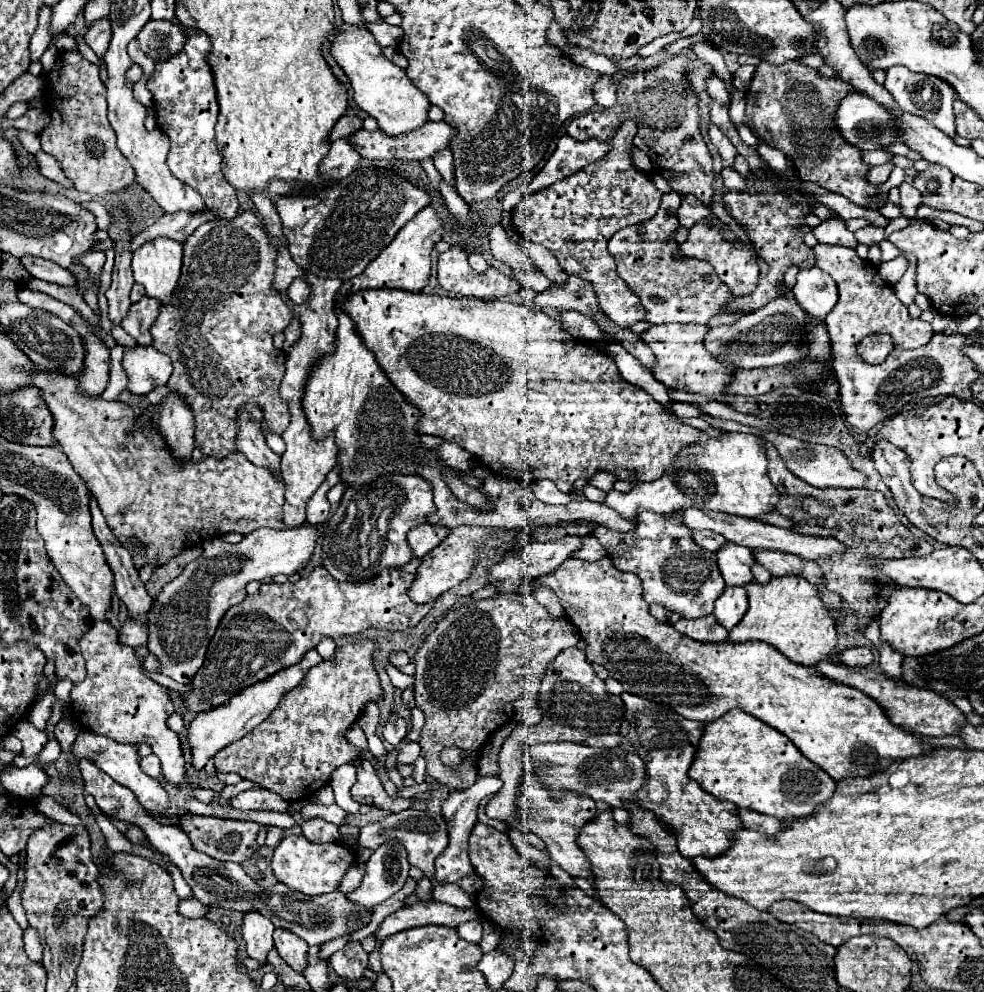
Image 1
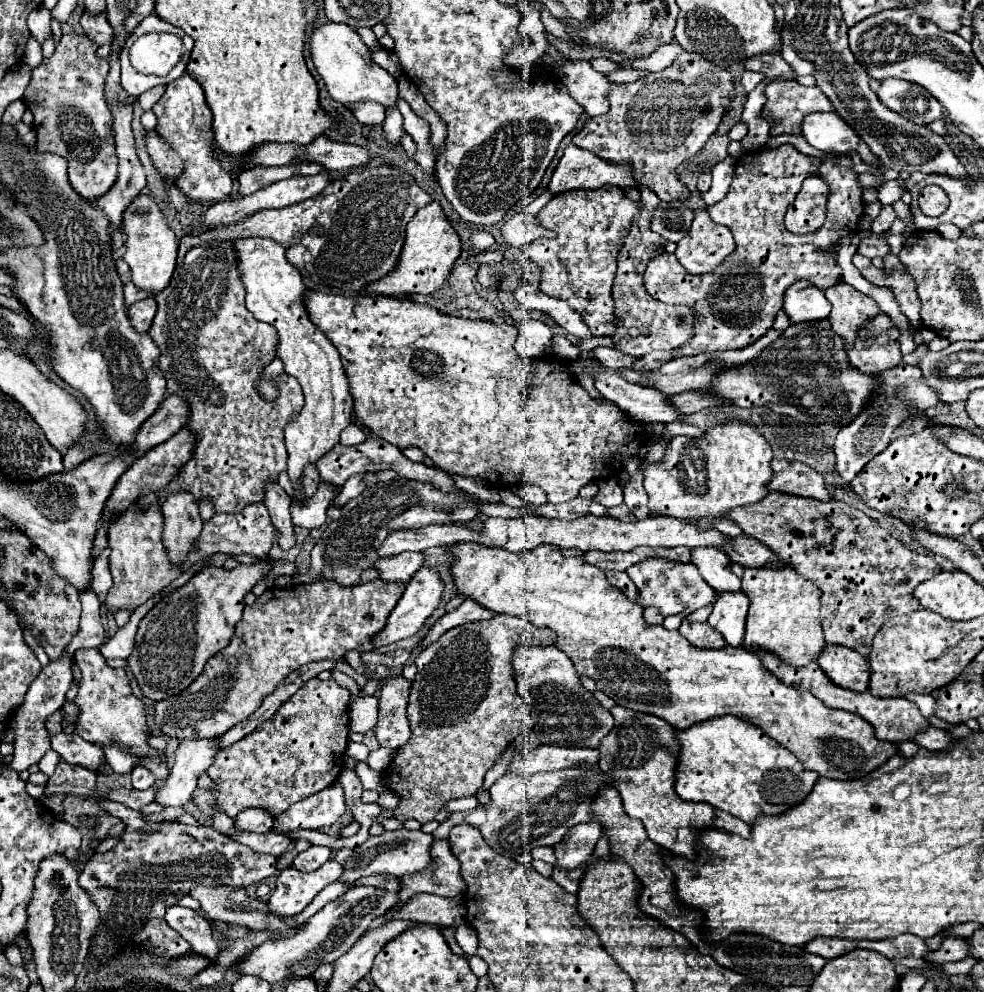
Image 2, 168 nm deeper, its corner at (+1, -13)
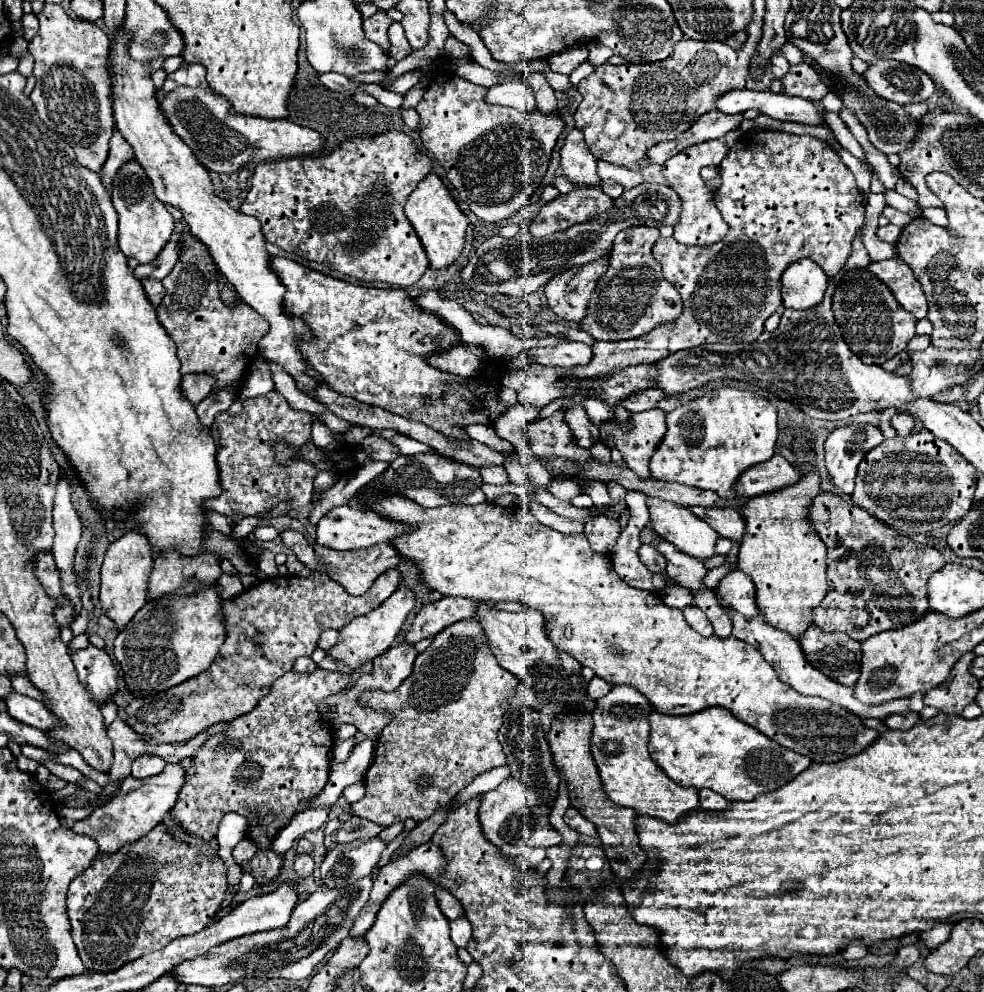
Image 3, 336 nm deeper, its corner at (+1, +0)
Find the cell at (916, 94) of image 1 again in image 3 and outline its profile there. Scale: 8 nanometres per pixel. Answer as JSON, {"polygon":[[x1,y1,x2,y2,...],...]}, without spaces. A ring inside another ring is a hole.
{"polygon":[[898,61,872,63,864,73,864,79,870,83,876,95,900,105,928,101,936,89,924,71]]}

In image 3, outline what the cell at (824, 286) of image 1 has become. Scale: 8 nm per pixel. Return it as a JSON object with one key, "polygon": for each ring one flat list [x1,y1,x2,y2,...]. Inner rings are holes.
{"polygon":[[800,259,782,275,782,305,790,309,810,309,822,301,826,285,826,273,812,259]]}

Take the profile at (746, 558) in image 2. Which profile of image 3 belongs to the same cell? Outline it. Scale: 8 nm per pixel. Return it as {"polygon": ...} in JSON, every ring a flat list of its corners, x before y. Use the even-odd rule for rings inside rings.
{"polygon":[[690,507,690,511,706,521,720,537,726,537,730,541,740,543,742,535,746,531,746,521,744,517,734,511,732,507,726,509,712,509,712,507]]}

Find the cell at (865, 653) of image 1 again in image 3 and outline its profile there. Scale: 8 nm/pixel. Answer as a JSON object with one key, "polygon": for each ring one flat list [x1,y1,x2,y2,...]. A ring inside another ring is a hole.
{"polygon":[[810,627,802,639,798,639,806,659,830,679,854,687,860,677,860,643,846,633,824,633,818,627]]}

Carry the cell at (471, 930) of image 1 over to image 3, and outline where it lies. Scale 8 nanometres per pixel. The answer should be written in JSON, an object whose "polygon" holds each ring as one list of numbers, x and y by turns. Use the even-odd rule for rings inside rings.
{"polygon":[[458,917,450,921,450,937,456,947,466,947,466,943,472,937,472,925,468,923,466,917]]}

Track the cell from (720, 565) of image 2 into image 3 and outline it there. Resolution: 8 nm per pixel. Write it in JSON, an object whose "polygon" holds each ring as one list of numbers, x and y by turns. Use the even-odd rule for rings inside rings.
{"polygon":[[648,499,650,525,676,549,698,559,700,563,716,555,718,533,698,519,690,509,662,499]]}

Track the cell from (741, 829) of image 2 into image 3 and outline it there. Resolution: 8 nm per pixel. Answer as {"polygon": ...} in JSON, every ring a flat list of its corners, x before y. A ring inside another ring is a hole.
{"polygon":[[710,789,700,791,700,807,702,809,706,809,706,811,726,811,728,805,730,803,722,795,718,795,718,793,710,791]]}

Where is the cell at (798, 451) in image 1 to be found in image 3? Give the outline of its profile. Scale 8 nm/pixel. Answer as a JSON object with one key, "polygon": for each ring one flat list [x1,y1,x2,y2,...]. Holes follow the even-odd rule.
{"polygon":[[774,455,774,459,766,463,758,463,758,467,750,467,746,475,738,481,736,495,746,495,746,497,758,497,766,493,774,493,778,489,790,487,800,481,800,471,788,463,784,457]]}

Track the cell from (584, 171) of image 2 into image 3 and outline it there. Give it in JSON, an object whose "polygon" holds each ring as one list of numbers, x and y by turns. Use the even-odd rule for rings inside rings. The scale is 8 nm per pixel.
{"polygon":[[572,129,566,135,564,147,560,151,560,167,562,167,564,175,574,183,596,185,602,181,598,175,596,163,598,163,598,159,586,147,586,141,582,139,582,131]]}

